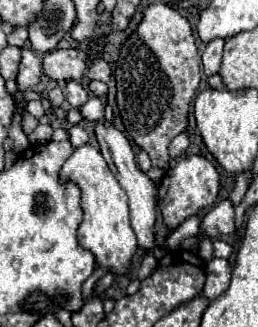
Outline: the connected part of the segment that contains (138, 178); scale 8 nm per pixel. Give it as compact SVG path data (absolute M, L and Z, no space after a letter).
M96 123L94 135L96 135L96 141L98 141L102 157L106 159L108 167L116 175L118 183L122 185L122 189L128 193L128 199L130 199L130 221L132 221L132 229L134 229L134 233L138 237L138 245L148 249L148 251L152 251L160 259L164 255L164 249L154 247L154 223L156 223L156 189L154 189L154 183L150 181L150 177L146 173L142 173L138 169L132 145L130 145L128 137L122 131L118 131L110 123Z

